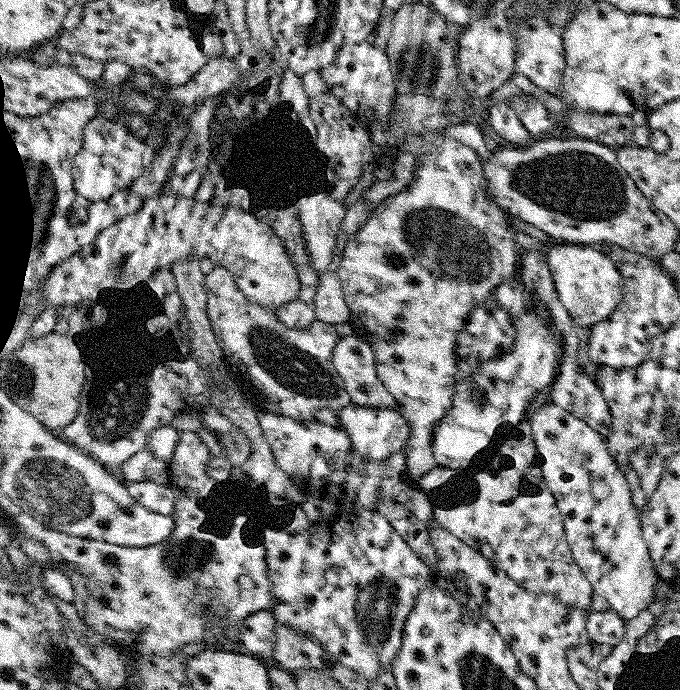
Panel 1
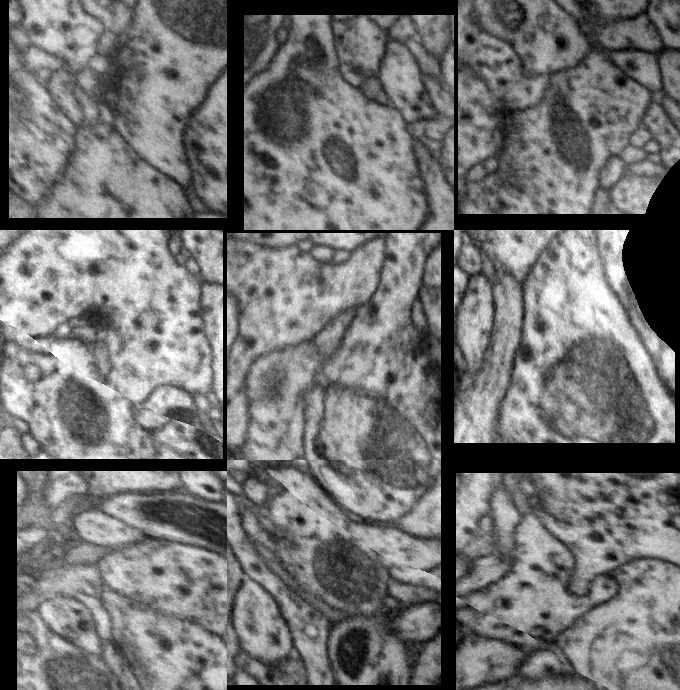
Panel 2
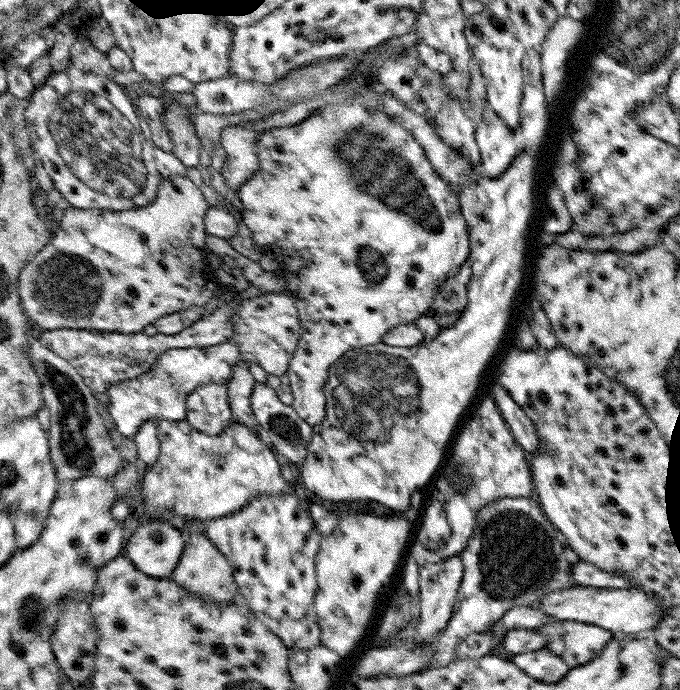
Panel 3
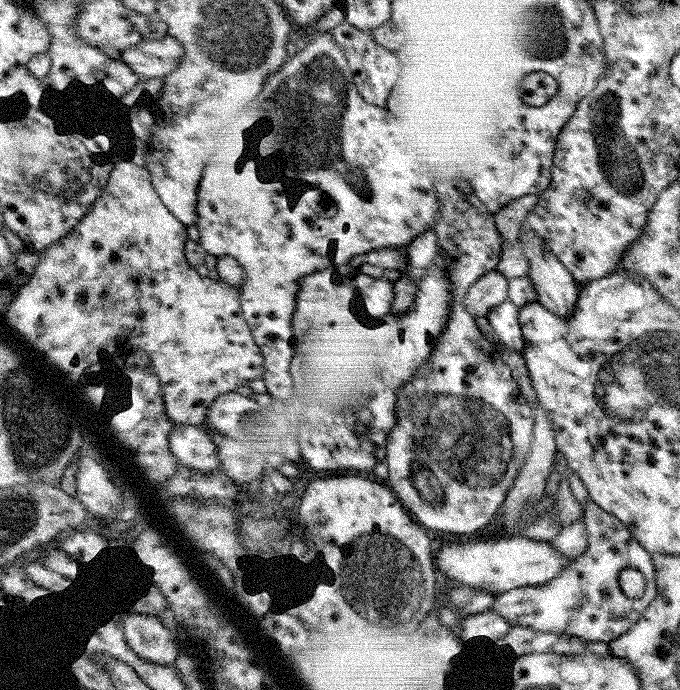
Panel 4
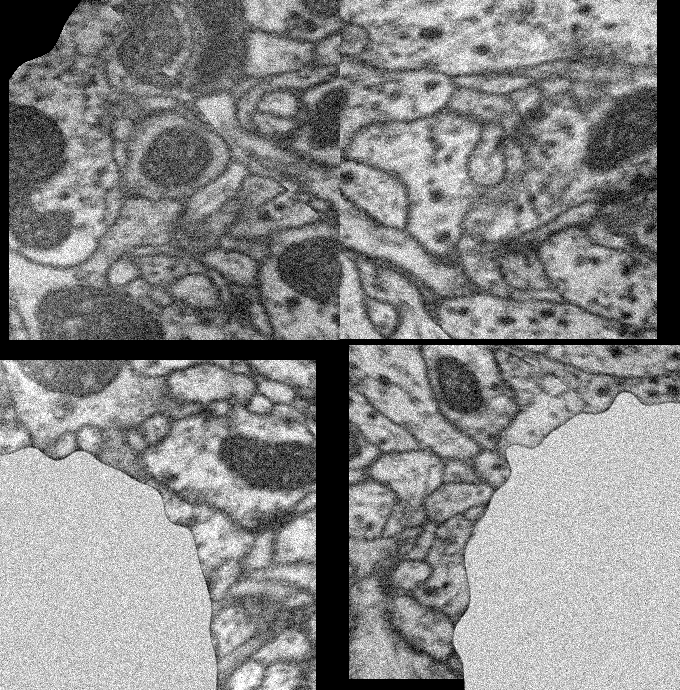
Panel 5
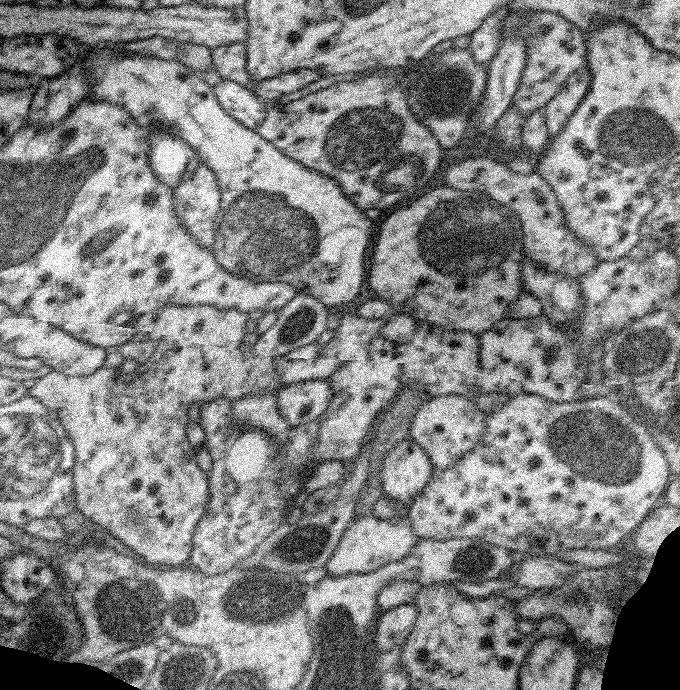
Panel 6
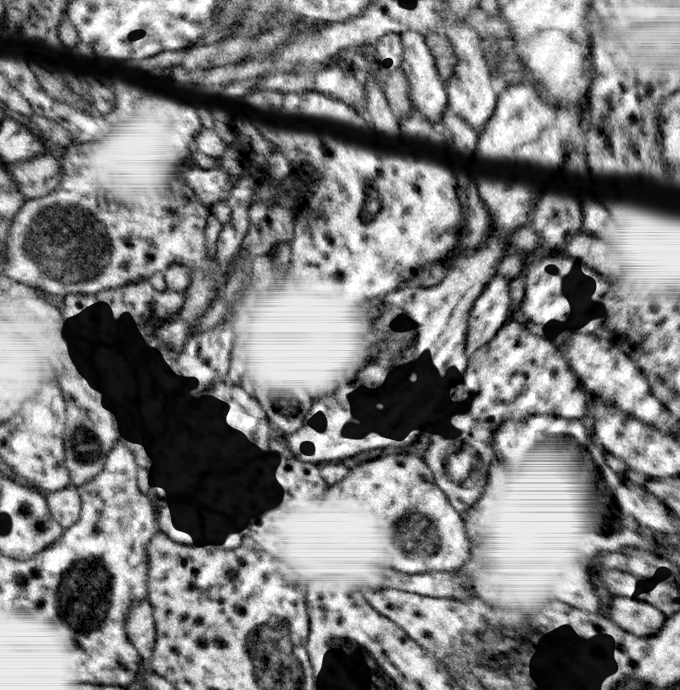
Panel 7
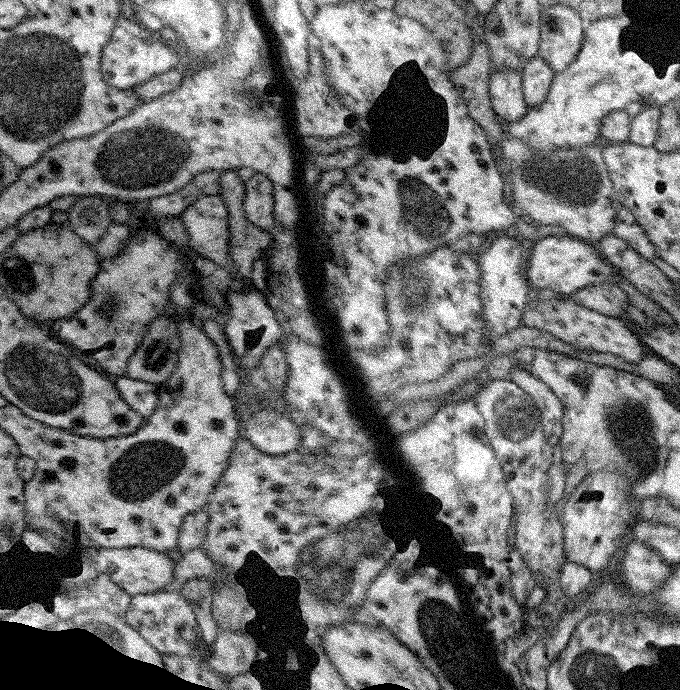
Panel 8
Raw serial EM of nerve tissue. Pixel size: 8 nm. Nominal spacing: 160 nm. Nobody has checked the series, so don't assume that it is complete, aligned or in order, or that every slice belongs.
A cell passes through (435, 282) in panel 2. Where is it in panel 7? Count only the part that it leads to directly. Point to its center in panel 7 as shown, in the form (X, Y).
(487, 317)

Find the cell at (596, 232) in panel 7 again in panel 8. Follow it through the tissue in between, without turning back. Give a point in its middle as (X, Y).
(624, 228)

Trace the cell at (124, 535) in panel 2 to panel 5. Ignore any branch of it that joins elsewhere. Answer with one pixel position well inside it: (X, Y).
(408, 575)

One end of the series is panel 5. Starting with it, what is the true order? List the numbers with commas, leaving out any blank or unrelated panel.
5, 1, 8, 7, 3, 6, 4, 2

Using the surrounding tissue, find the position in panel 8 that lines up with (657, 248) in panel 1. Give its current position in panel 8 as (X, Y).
(616, 240)

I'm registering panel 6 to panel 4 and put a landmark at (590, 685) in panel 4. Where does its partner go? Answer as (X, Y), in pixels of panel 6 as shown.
(622, 96)

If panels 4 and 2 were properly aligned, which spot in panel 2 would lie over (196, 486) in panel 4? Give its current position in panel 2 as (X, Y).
(188, 489)

